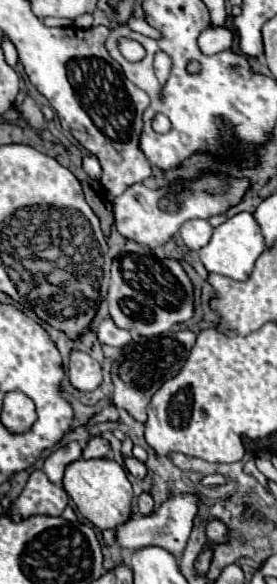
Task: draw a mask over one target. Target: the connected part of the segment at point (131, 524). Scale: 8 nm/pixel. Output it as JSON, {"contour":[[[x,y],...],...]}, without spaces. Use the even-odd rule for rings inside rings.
{"contour":[[[184,492],[184,494],[172,496],[166,502],[162,502],[152,514],[138,516],[138,518],[132,516],[124,524],[120,524],[116,528],[116,542],[124,550],[138,550],[148,544],[160,544],[180,560],[184,554],[184,548],[186,548],[186,542],[190,538],[192,520],[194,520],[198,508],[200,508],[200,494],[196,494],[196,492]]]}

